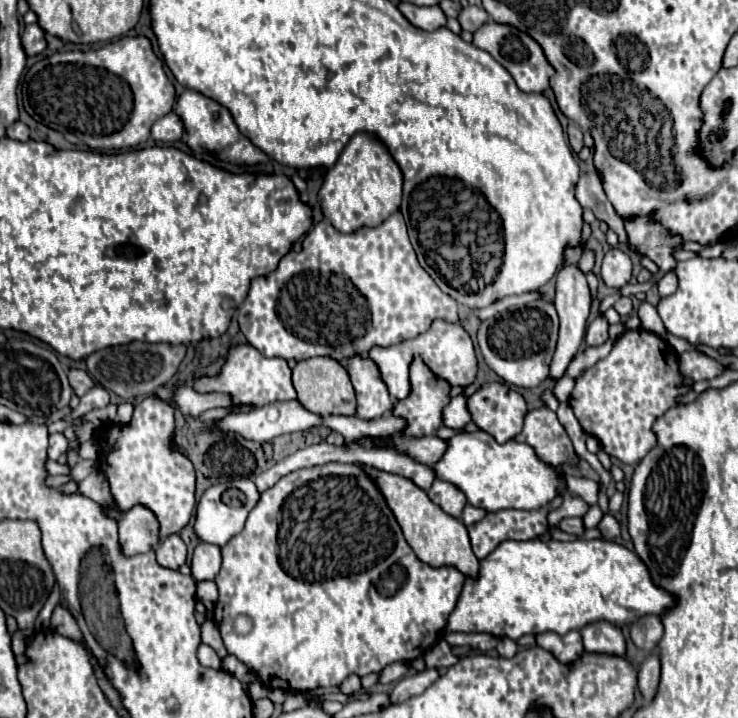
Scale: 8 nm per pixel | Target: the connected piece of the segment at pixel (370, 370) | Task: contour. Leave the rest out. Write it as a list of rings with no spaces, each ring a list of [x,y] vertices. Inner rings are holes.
[[[356,355],[348,361],[346,369],[356,391],[356,415],[360,419],[372,421],[394,409],[394,399],[390,399],[390,393],[386,391],[386,385],[382,383],[378,369],[374,367],[374,363],[370,363],[370,359]]]

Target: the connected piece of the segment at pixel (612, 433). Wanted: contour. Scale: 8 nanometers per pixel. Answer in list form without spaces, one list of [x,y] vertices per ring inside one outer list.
[[[628,329],[620,335],[620,339],[616,341],[614,349],[610,351],[606,359],[600,359],[594,367],[586,369],[584,375],[576,379],[576,387],[570,395],[570,405],[582,429],[588,435],[594,435],[610,457],[616,457],[618,461],[626,465],[634,465],[640,459],[644,459],[646,453],[654,449],[658,443],[656,433],[652,431],[654,421],[662,417],[670,407],[678,405],[676,399],[680,395],[686,395],[692,389],[692,385],[694,381],[680,373],[676,351],[664,339],[644,329]]]

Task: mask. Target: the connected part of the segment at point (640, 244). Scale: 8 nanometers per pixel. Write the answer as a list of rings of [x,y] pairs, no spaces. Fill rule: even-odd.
[[[634,217],[624,221],[630,243],[650,257],[660,271],[672,271],[676,267],[676,259],[672,257],[682,239],[670,235],[660,223],[654,223],[646,217]]]

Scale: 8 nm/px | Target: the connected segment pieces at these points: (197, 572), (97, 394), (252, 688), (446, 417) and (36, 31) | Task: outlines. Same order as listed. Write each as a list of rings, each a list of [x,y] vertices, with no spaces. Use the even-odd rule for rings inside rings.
[[[198,543],[198,547],[194,549],[192,555],[192,563],[190,563],[190,571],[192,577],[200,583],[200,581],[212,581],[218,571],[220,571],[220,547],[210,545],[210,543]]]
[[[92,387],[92,389],[80,399],[80,405],[76,407],[74,415],[76,415],[76,417],[78,417],[78,415],[84,415],[84,413],[88,413],[88,411],[92,411],[92,409],[106,407],[108,403],[110,403],[108,391],[106,391],[104,387]]]
[[[252,681],[250,685],[248,685],[248,697],[252,699],[252,701],[256,701],[256,699],[262,699],[262,697],[266,697],[268,695],[268,689],[260,683],[260,681]]]
[[[456,395],[442,411],[442,421],[450,429],[464,429],[466,423],[470,423],[470,413],[466,411],[466,397]]]
[[[34,23],[34,25],[26,25],[24,33],[22,33],[22,45],[24,45],[24,51],[28,53],[28,57],[32,55],[38,55],[46,49],[46,39],[44,39],[44,29]]]

